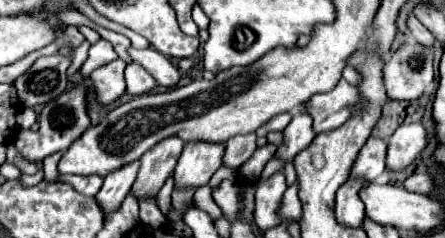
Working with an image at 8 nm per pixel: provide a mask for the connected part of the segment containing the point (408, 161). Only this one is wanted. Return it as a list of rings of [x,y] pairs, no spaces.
[[[422,122],[402,124],[388,138],[388,170],[400,172],[414,164],[420,152],[428,146],[428,134]]]

